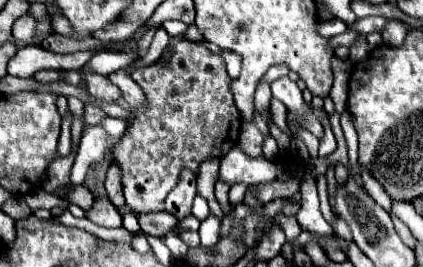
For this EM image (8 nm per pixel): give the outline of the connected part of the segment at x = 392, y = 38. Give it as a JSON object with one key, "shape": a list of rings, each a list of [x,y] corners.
{"shape":[[[391,19],[391,21],[387,21],[387,25],[383,27],[381,35],[383,35],[385,45],[389,45],[389,47],[401,47],[403,41],[405,41],[405,35],[407,35],[407,25],[405,25],[403,21]]]}

